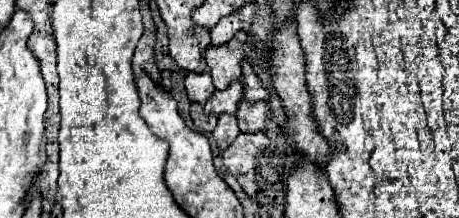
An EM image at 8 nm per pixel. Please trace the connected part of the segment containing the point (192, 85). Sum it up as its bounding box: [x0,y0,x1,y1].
[185,72,215,104]

